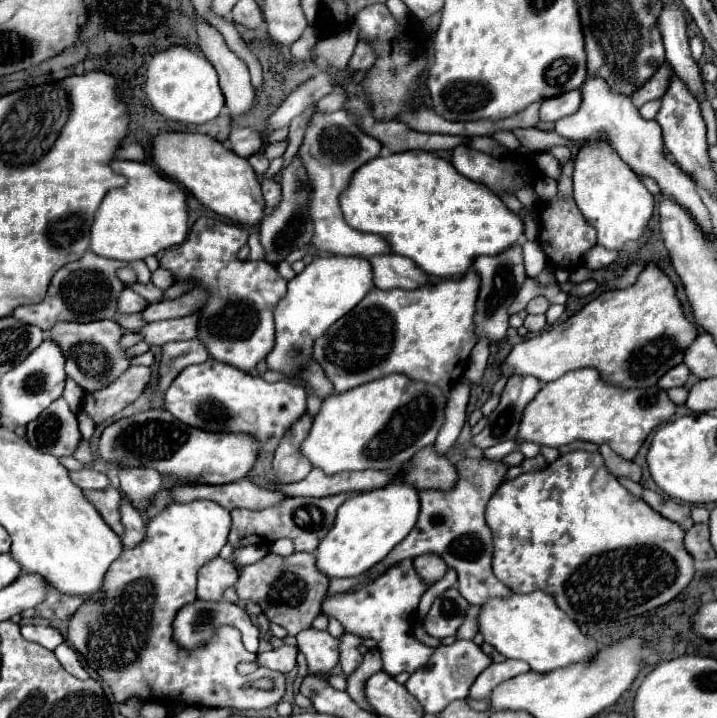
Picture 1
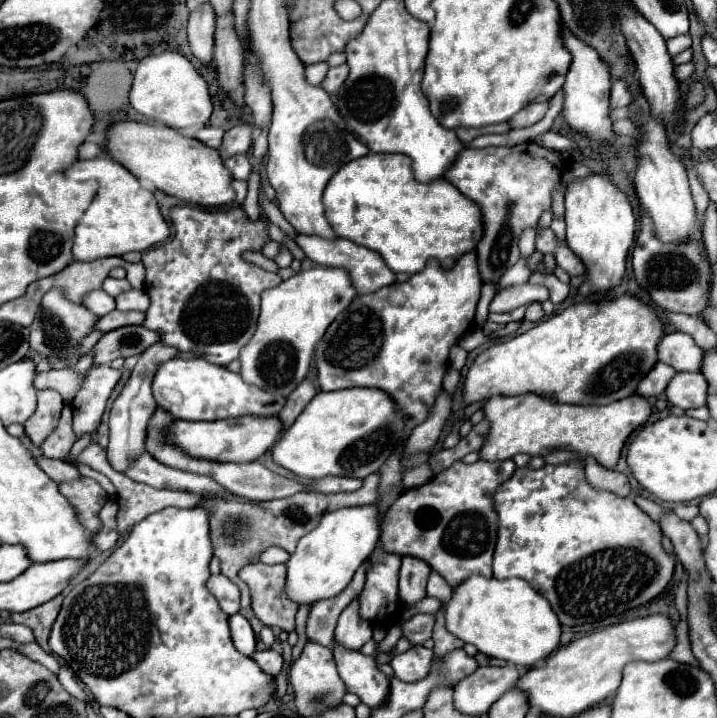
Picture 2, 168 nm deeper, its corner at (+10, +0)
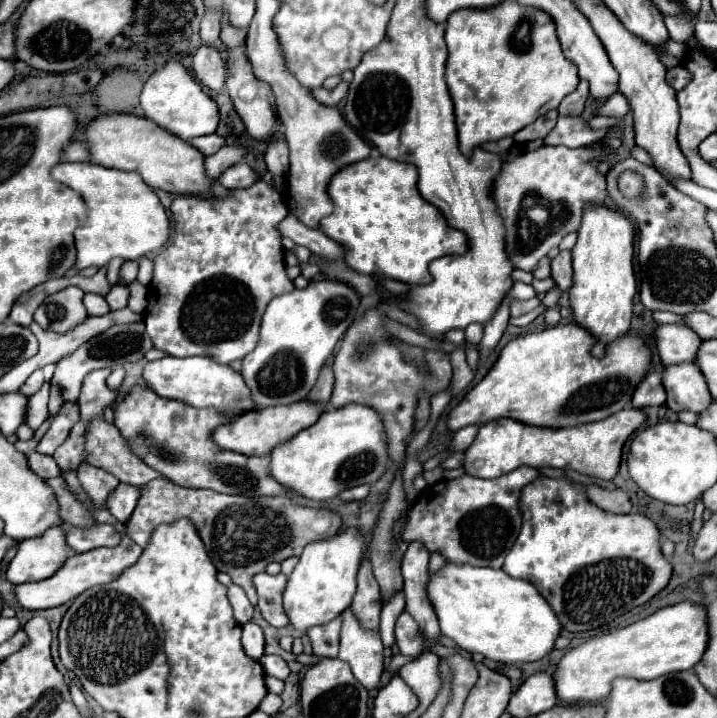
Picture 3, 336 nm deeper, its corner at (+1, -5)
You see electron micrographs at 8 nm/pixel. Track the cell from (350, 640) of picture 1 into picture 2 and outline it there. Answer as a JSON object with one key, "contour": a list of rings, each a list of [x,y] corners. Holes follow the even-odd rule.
{"contour":[[[356,596],[338,618],[334,642],[340,642],[352,650],[360,650],[370,638],[372,638],[372,624],[368,624],[366,620],[360,618],[358,596]]]}

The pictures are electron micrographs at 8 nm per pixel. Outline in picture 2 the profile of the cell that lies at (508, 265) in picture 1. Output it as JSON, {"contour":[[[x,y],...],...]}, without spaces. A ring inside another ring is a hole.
{"contour":[[[526,142],[512,148],[466,148],[448,168],[446,180],[482,210],[484,236],[478,244],[478,266],[484,282],[498,282],[520,260],[520,234],[538,226],[540,216],[552,206],[554,190],[562,184],[564,170],[558,162],[564,162],[558,150]]]}

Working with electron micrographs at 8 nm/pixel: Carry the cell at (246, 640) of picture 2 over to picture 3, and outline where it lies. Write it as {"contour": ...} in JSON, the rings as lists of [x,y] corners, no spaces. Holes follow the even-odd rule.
{"contour":[[[253,621],[245,623],[245,625],[243,625],[243,649],[245,649],[245,653],[247,653],[251,659],[259,661],[261,655],[263,655],[263,645],[265,645],[265,641],[263,641],[263,631],[261,631],[261,627],[255,625]]]}

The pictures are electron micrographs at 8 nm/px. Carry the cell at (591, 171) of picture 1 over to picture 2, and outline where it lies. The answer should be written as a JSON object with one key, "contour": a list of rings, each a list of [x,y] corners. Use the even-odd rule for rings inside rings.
{"contour":[[[590,174],[566,186],[566,244],[586,266],[586,282],[580,286],[584,296],[612,290],[620,284],[626,270],[628,248],[634,242],[636,218],[628,198],[610,180]]]}

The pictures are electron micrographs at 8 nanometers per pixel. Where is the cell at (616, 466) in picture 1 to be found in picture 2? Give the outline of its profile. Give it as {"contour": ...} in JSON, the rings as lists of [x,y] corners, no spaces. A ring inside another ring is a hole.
{"contour":[[[586,458],[586,480],[592,484],[596,490],[606,490],[614,492],[616,496],[628,496],[630,494],[630,484],[628,478],[616,470],[606,470],[600,464],[596,464],[594,458]]]}

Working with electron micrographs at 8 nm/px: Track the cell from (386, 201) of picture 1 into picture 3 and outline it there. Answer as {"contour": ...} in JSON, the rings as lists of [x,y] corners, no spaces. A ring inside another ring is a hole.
{"contour":[[[367,157],[341,169],[327,187],[335,205],[333,213],[321,219],[319,229],[349,249],[345,261],[351,269],[423,285],[427,267],[443,255],[465,255],[469,239],[461,229],[447,225],[441,211],[425,201],[417,189],[417,167],[387,157]]]}

